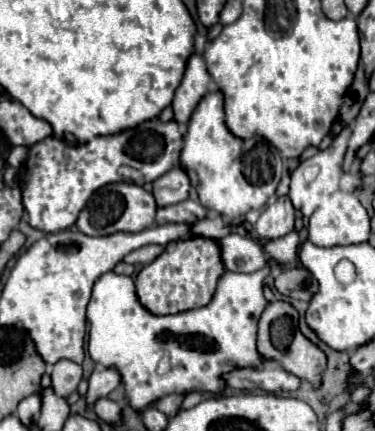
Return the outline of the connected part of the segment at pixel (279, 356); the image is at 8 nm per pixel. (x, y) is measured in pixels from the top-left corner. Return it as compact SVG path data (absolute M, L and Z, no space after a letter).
M282 300L270 302L266 306L266 310L262 312L262 318L258 322L258 348L260 348L260 354L266 360L274 360L276 364L280 364L282 368L286 368L288 372L296 374L298 378L302 378L302 380L312 382L314 386L318 386L320 378L322 378L322 372L326 368L326 354L316 344L312 344L298 330L296 324L298 324L298 310L292 304L282 302Z

